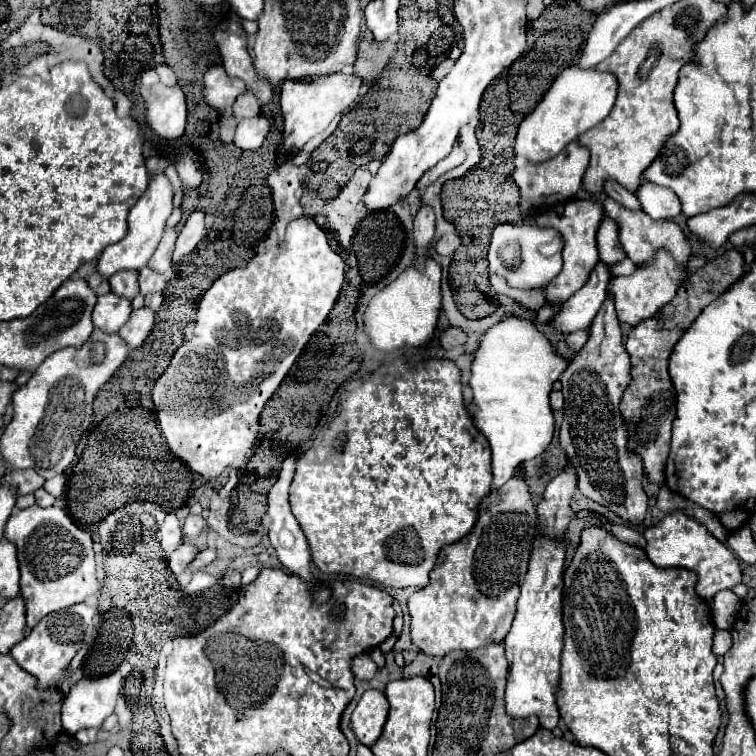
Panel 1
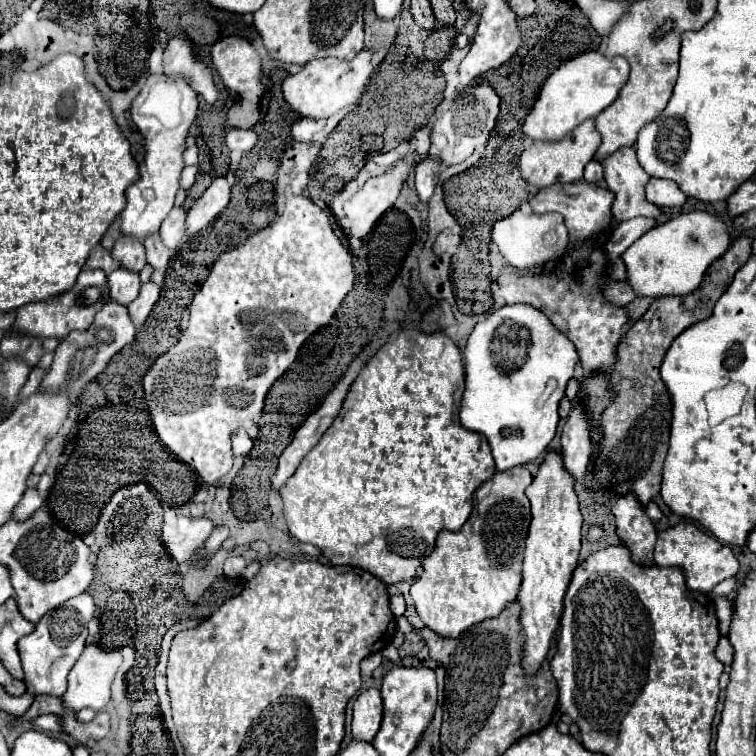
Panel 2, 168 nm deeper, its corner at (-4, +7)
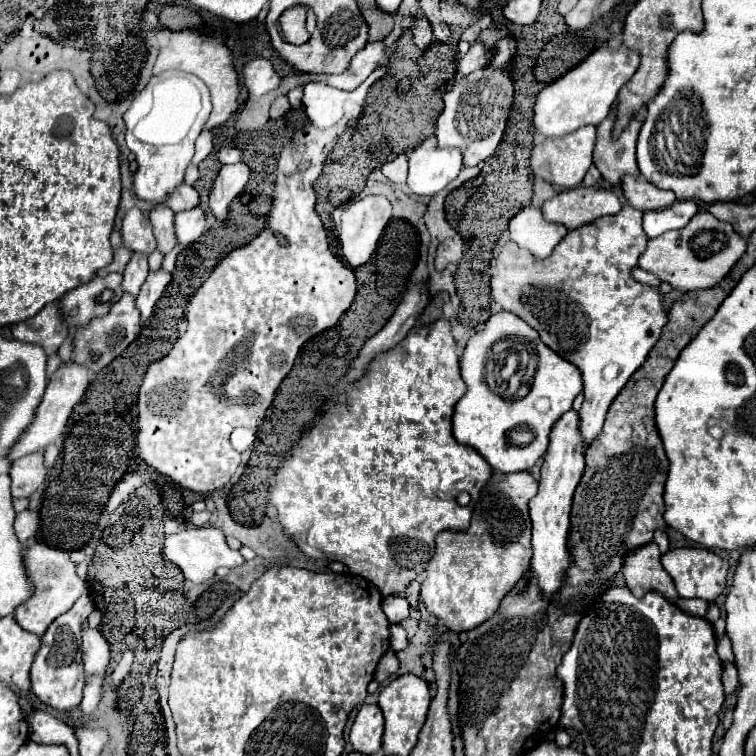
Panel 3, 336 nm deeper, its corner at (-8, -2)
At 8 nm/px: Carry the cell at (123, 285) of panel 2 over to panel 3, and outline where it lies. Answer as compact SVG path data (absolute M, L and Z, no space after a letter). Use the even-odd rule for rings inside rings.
M133 255L131 261L127 263L125 271L123 271L123 291L137 297L147 273L149 273L147 255Z

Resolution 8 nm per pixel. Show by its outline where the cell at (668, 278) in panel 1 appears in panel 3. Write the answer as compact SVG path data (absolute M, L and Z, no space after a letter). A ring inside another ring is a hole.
M699 211L683 229L649 239L647 251L639 257L639 267L655 273L661 281L681 291L707 289L717 285L741 259L743 245L745 239L733 229L731 223L719 221L709 211Z

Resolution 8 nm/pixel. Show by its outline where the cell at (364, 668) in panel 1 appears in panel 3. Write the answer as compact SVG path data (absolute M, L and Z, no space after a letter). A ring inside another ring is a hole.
M387 649L387 653L383 655L383 659L379 661L377 665L377 671L375 671L375 681L383 683L387 679L391 679L399 669L399 659L395 657L395 651L393 649Z

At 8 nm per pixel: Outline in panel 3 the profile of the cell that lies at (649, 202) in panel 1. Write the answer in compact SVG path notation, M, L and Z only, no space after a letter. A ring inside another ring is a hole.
M641 175L621 177L621 187L623 187L623 195L629 201L629 205L633 205L635 209L641 209L641 211L665 209L665 207L673 205L673 201L675 201L675 195L671 191L663 191L663 189L655 187Z

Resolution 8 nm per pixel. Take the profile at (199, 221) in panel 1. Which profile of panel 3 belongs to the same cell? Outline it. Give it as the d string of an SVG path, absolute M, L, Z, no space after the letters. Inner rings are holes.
M235 163L235 165L223 165L211 195L209 195L209 207L213 211L213 215L217 217L217 221L225 221L227 211L229 211L229 203L243 191L245 183L249 181L249 167L245 163Z

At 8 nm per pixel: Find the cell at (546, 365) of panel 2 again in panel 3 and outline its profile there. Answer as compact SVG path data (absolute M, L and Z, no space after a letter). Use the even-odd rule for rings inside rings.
M499 311L499 313L491 315L487 319L485 327L467 341L465 353L461 357L461 379L465 381L467 391L455 405L453 437L461 445L473 447L477 453L481 453L485 457L485 461L495 471L501 471L501 473L527 471L545 455L547 445L549 445L549 433L551 433L555 419L559 419L565 411L571 409L573 399L583 389L583 381L581 381L577 367L573 367L571 363L567 363L565 359L555 355L555 351L551 351L539 339L537 331L531 325L527 325L523 319L519 319L517 315L507 313L507 311ZM493 345L513 345L513 353L507 353L505 361L501 359L501 361L493 363ZM521 425L525 425L531 435L529 443L515 443L515 439L511 439L513 429L517 429Z

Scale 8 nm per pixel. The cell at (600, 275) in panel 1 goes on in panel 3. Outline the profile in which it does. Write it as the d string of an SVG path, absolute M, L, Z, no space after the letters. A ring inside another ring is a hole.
M675 201L667 209L643 213L643 229L647 237L657 237L665 231L685 227L695 213L697 213L695 201Z

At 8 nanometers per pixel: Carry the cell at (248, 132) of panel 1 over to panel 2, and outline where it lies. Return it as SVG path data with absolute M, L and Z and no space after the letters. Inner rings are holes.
M233 128L233 130L229 130L227 136L225 136L225 144L227 144L231 150L243 150L243 152L251 150L251 148L257 144L257 140L259 140L257 132L253 132L253 130L243 130L243 128Z

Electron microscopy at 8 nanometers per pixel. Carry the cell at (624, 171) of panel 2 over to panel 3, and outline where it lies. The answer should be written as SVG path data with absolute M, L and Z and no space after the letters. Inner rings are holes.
M611 111L611 115L603 119L603 123L599 123L597 127L593 163L609 183L619 185L623 175L639 175L635 159L635 143L643 123L643 115L641 113L633 115L631 123L623 129L623 133L613 137L611 131L615 125L615 117L617 113Z

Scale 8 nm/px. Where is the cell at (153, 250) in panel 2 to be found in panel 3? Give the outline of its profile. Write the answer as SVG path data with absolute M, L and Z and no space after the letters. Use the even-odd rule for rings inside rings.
M155 207L151 213L149 213L149 219L151 219L151 225L153 225L153 233L155 233L155 239L157 239L157 247L163 255L167 255L173 245L177 243L175 239L175 213L169 209L169 207Z

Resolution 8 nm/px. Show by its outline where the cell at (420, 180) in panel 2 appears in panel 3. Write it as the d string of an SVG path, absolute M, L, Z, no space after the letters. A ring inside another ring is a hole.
M415 147L407 153L409 157L409 177L407 185L415 195L435 195L447 187L461 171L463 155L459 149L425 149Z

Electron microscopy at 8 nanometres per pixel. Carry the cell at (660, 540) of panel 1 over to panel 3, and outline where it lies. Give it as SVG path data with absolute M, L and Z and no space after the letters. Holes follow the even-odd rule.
M673 549L673 551L667 551L661 557L661 561L663 561L665 571L673 579L679 597L685 597L685 599L697 597L697 599L705 599L705 601L711 603L725 589L725 579L727 579L729 565L719 555L715 555L707 549Z

